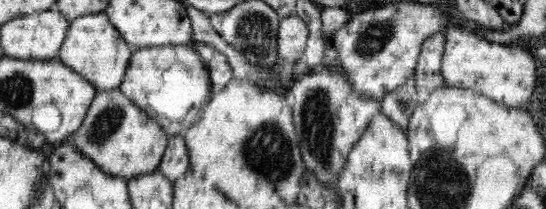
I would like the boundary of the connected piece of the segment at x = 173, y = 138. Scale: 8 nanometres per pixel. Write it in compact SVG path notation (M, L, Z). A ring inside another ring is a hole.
M171 135L159 165L159 172L174 183L178 178L186 175L189 169L190 158L187 156L185 139L182 135Z

